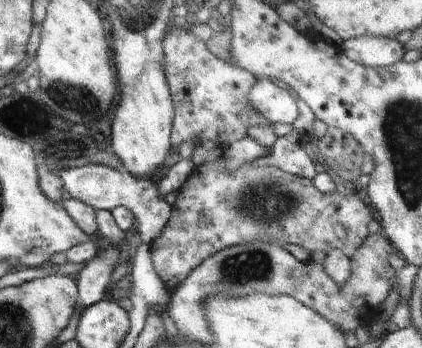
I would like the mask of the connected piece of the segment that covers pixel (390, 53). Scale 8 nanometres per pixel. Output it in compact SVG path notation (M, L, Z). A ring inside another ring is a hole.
M356 36L341 46L348 58L372 67L386 67L403 59L406 50L396 38Z

